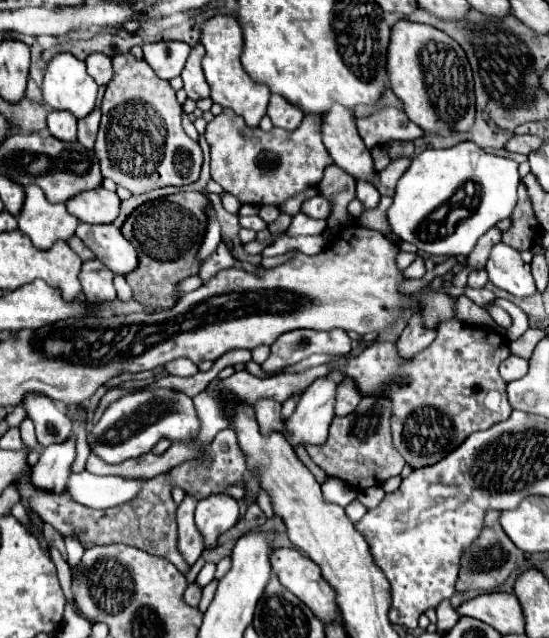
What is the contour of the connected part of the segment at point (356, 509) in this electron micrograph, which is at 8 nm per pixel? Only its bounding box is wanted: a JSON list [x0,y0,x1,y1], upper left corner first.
[346,499,368,523]

